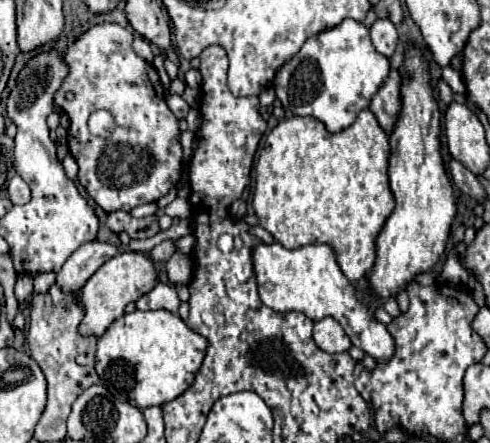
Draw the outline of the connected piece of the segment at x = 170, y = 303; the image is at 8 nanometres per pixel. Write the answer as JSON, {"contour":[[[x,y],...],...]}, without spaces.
{"contour":[[[159,282],[151,292],[147,292],[145,296],[141,296],[135,306],[137,310],[169,310],[173,314],[177,314],[179,310],[179,296],[175,292],[175,286],[169,286],[169,284],[163,284]]]}

